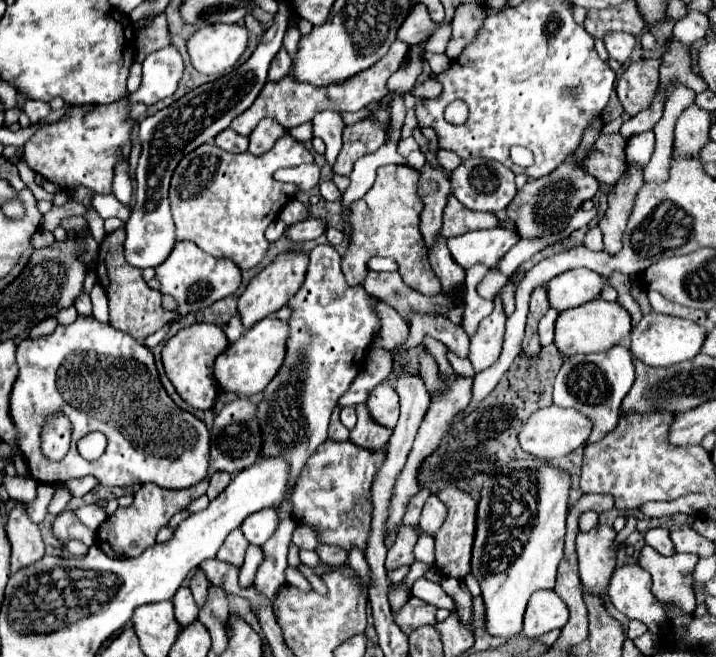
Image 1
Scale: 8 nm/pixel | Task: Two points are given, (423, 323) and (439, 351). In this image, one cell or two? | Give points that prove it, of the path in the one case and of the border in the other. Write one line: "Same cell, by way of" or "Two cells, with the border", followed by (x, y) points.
Two cells, with the border (423, 344), (423, 340), (426, 337), (433, 337), (434, 339), (437, 339), (438, 341), (444, 343), (444, 345), (447, 347), (447, 350)

